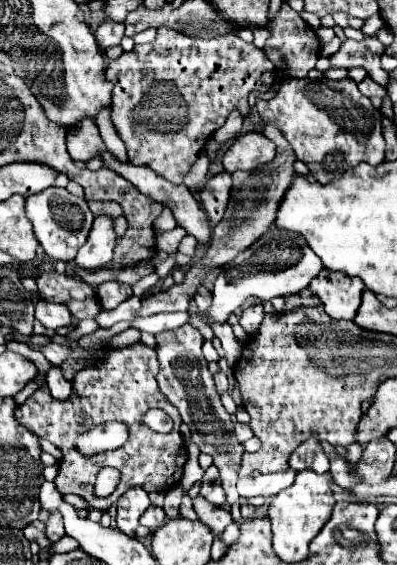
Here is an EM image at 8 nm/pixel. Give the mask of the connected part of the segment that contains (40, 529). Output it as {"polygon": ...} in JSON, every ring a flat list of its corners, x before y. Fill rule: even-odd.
{"polygon":[[34,521,24,529,24,535,28,541,36,541,42,549,50,549,52,543,46,537,46,525,42,521]]}

